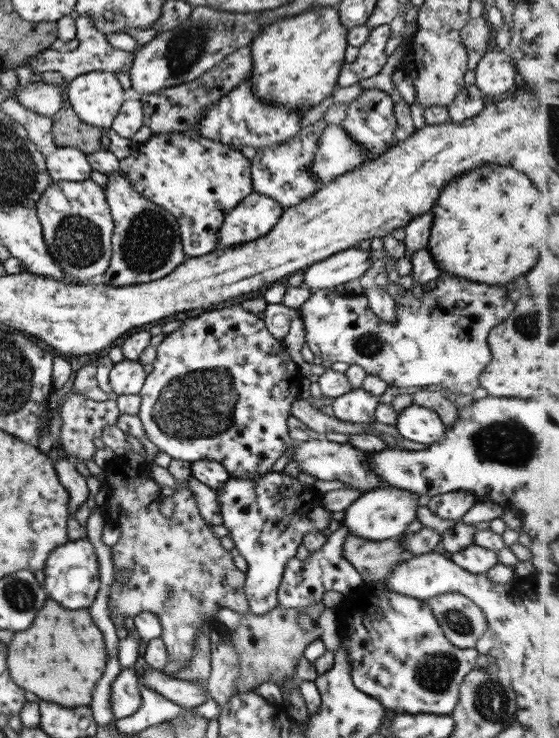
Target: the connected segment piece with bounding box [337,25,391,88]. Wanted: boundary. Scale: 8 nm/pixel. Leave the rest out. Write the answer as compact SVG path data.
M382 25L371 29L368 40L359 46L359 54L352 63L345 63L341 68L337 84L338 86L352 86L360 83L364 78L372 78L382 70L388 60L384 51L386 42L390 40L390 25Z

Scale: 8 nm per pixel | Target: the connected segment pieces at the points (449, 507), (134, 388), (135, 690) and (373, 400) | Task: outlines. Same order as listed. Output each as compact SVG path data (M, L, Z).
M456 490L442 495L433 496L428 508L442 520L462 521L462 517L478 501L475 493Z
M123 359L114 363L109 373L109 383L112 392L117 395L140 394L145 384L146 370L139 361Z
M134 667L120 671L111 688L111 701L115 721L132 716L139 709L142 697L139 676Z
M360 388L335 398L332 410L334 416L344 422L374 423L375 410L379 404L379 396Z

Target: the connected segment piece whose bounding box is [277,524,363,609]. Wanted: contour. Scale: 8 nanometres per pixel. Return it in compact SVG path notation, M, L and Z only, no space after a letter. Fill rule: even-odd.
M341 524L340 528L327 537L327 541L317 552L311 552L309 559L301 560L294 557L285 566L280 585L278 586L278 604L282 608L306 608L314 607L318 602L323 601L323 595L328 591L341 592L344 596L348 595L353 589L362 585L363 578L360 573L348 562L343 555L343 544L350 529Z

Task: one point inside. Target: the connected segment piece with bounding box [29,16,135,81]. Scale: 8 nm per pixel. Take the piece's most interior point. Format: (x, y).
(94, 53)

